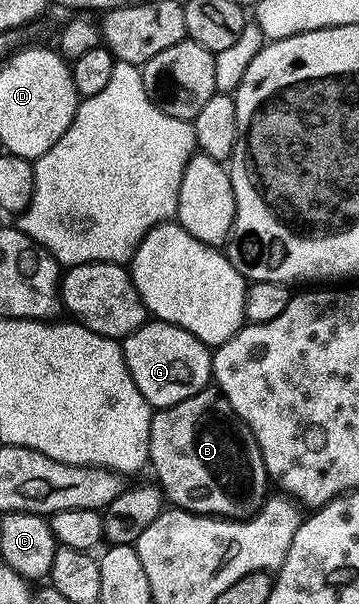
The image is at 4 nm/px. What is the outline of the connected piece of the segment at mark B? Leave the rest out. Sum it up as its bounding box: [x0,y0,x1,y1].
[149,390,269,520]

